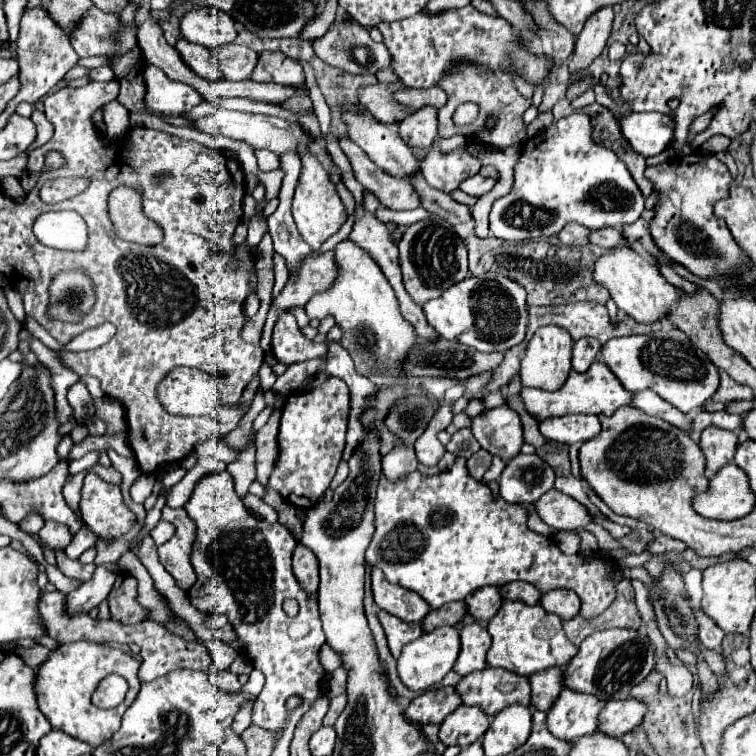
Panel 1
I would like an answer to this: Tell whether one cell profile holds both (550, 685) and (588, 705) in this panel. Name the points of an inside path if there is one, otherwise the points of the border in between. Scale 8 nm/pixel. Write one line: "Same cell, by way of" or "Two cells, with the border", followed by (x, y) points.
Two cells, with the border (547, 713), (565, 687)

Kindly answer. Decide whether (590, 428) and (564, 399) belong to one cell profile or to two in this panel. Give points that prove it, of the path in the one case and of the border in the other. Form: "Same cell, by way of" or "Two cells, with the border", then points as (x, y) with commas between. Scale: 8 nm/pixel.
Two cells, with the border (539, 421), (544, 421), (554, 416), (565, 416), (568, 414), (599, 415)

